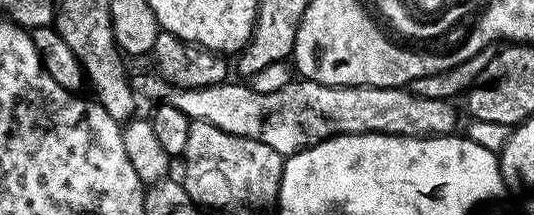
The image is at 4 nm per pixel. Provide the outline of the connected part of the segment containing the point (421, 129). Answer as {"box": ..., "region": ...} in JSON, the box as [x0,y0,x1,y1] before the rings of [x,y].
{"box":[171,79,454,157],"region":[[[301,79],[287,84],[283,89],[279,89],[275,93],[255,93],[252,86],[246,85],[244,82],[226,81],[223,83],[216,83],[210,87],[201,87],[200,89],[191,89],[190,91],[183,91],[180,89],[174,90],[171,95],[171,101],[175,105],[175,109],[179,109],[184,113],[190,121],[194,119],[202,119],[211,125],[215,125],[224,131],[235,133],[239,137],[251,137],[263,141],[263,145],[271,145],[271,149],[275,149],[282,157],[293,155],[296,151],[304,151],[307,147],[314,147],[315,144],[321,143],[324,139],[334,139],[336,135],[368,135],[370,133],[375,135],[416,135],[418,137],[432,137],[435,135],[448,135],[454,130],[453,127],[453,106],[454,104],[448,99],[443,101],[427,101],[415,97],[407,89],[399,87],[328,87],[322,83],[313,83],[310,79]]]}

